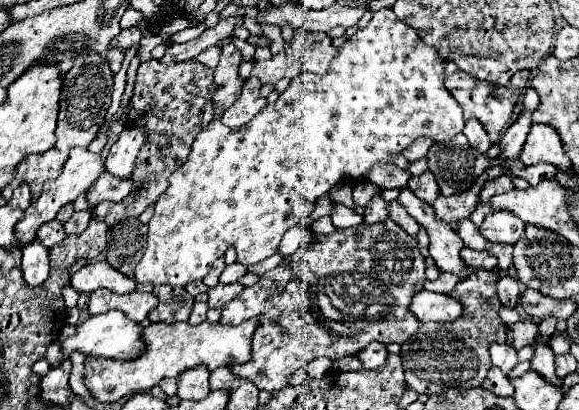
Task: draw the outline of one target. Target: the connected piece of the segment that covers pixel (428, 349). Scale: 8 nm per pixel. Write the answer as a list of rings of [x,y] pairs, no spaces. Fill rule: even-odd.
[[[477,270],[473,278],[461,280],[448,294],[463,302],[463,316],[451,324],[423,324],[421,330],[401,346],[405,380],[411,390],[417,394],[439,394],[449,388],[463,390],[481,386],[491,368],[489,344],[505,342],[505,324],[497,314],[501,306],[497,298],[497,280],[499,276],[487,270]]]

